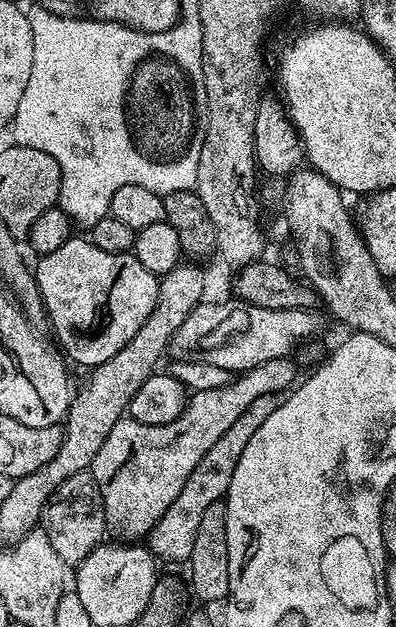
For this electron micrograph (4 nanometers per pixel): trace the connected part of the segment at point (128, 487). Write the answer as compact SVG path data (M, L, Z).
M290 357L269 360L252 370L242 371L238 376L232 377L230 382L225 383L221 388L209 388L208 390L196 390L188 397L187 406L181 412L173 424L161 424L160 426L150 426L141 424L129 416L119 419L117 424L113 424L113 432L105 436L105 444L101 444L101 449L97 456L93 456L91 461L91 475L95 481L95 487L101 492L103 497L103 507L108 523L112 527L123 526L122 537L127 540L143 540L150 535L151 529L165 516L169 504L177 500L181 488L185 488L185 480L201 464L205 452L221 440L221 436L237 421L237 416L257 400L257 396L266 394L282 395L290 391L296 385L295 366L291 363Z

